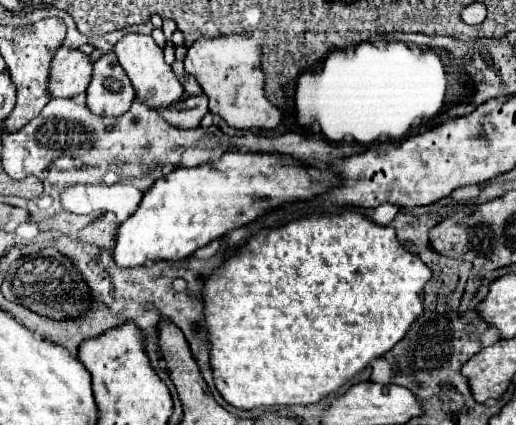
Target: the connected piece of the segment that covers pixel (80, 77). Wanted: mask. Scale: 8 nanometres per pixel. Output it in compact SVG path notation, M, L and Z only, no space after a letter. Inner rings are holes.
M60 47L50 63L48 93L52 99L70 99L86 91L92 75L88 55Z

